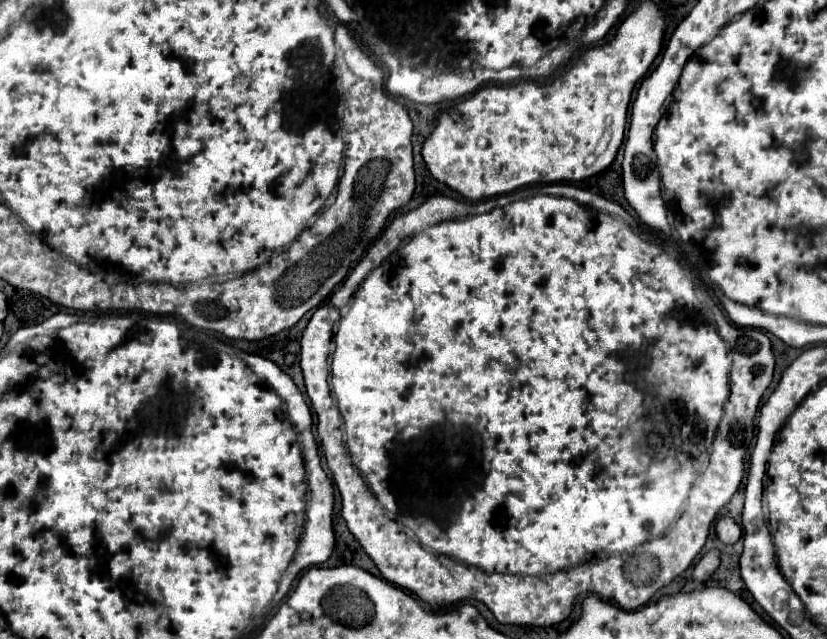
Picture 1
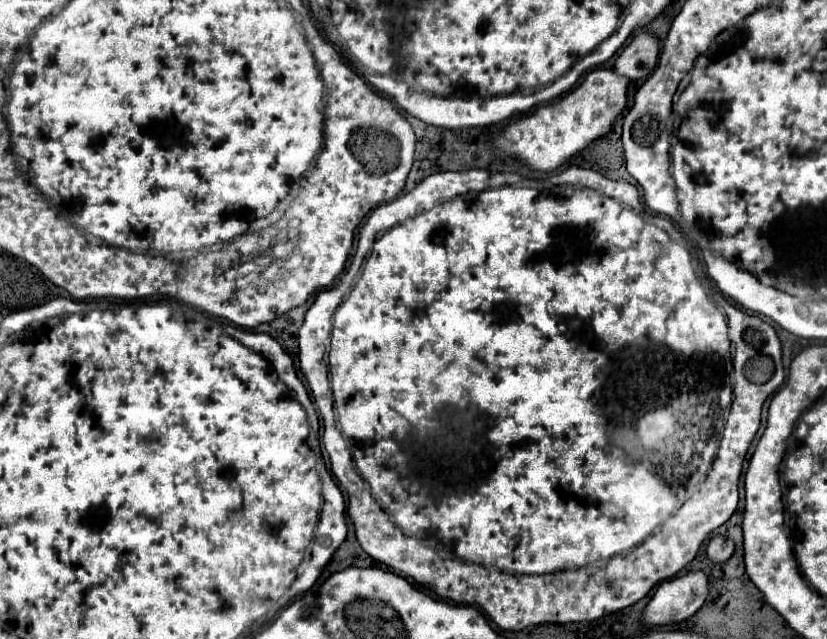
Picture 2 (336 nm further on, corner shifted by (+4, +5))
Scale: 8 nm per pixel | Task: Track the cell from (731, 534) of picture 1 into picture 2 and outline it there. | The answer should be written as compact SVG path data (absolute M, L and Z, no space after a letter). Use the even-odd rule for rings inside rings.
M714 535L706 545L706 553L708 553L708 559L722 563L734 553L734 541L724 535Z

